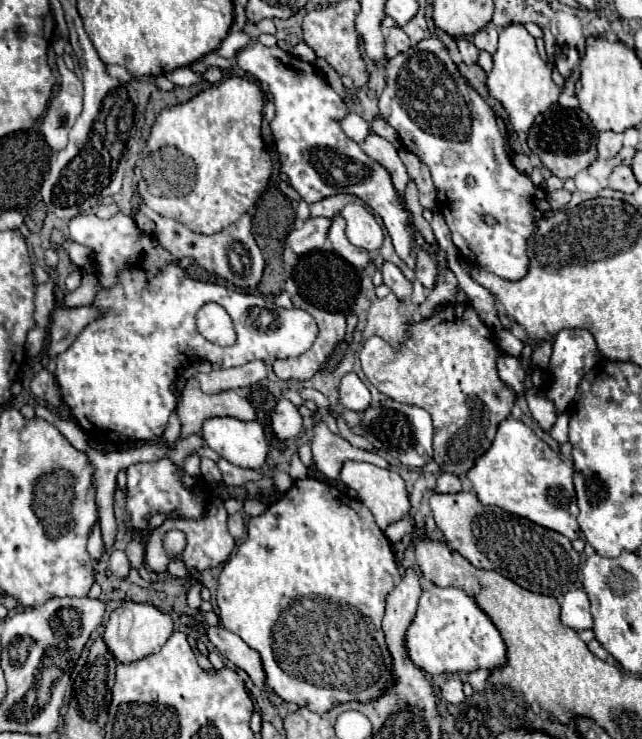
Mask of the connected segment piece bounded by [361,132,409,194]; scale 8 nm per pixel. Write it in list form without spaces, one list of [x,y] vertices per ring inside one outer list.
[[[369,132],[369,134],[367,134],[367,138],[361,142],[361,148],[363,148],[363,152],[365,152],[367,156],[375,158],[379,164],[383,164],[383,166],[389,170],[395,188],[403,194],[403,190],[405,190],[405,186],[407,186],[407,182],[409,182],[409,176],[407,176],[405,164],[401,162],[401,158],[399,158],[399,154],[397,154],[397,148],[395,148],[389,140],[381,138],[381,136],[375,134],[375,132]]]

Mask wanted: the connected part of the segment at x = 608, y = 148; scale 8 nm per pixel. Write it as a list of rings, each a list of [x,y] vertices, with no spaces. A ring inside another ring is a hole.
[[[601,132],[599,134],[599,144],[597,144],[599,158],[615,156],[621,150],[621,140],[623,140],[623,136],[617,134],[617,132]]]

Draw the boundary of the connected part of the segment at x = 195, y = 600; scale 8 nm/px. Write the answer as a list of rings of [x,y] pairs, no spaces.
[[[197,580],[197,582],[189,588],[189,592],[187,592],[187,602],[189,602],[191,608],[199,608],[199,604],[201,604],[201,588],[203,588],[203,582],[201,582],[201,580]]]

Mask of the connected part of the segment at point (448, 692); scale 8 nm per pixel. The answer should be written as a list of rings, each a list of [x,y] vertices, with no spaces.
[[[453,676],[453,678],[447,678],[445,684],[441,686],[441,696],[451,702],[451,704],[461,704],[465,700],[465,694],[463,694],[463,680]]]

